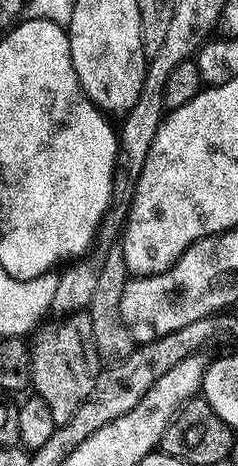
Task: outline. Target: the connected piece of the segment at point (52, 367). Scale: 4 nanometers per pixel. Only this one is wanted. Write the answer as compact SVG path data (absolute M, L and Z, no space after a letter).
M77 312L63 320L65 322L45 321L35 331L30 342L32 351L30 386L35 397L46 400L46 408L50 408L50 416L54 416L57 426L66 424L66 420L70 420L70 416L78 412L78 404L82 404L82 400L90 396L90 388L94 388L94 380L98 373L97 359L84 358L85 331L88 330L87 317Z

